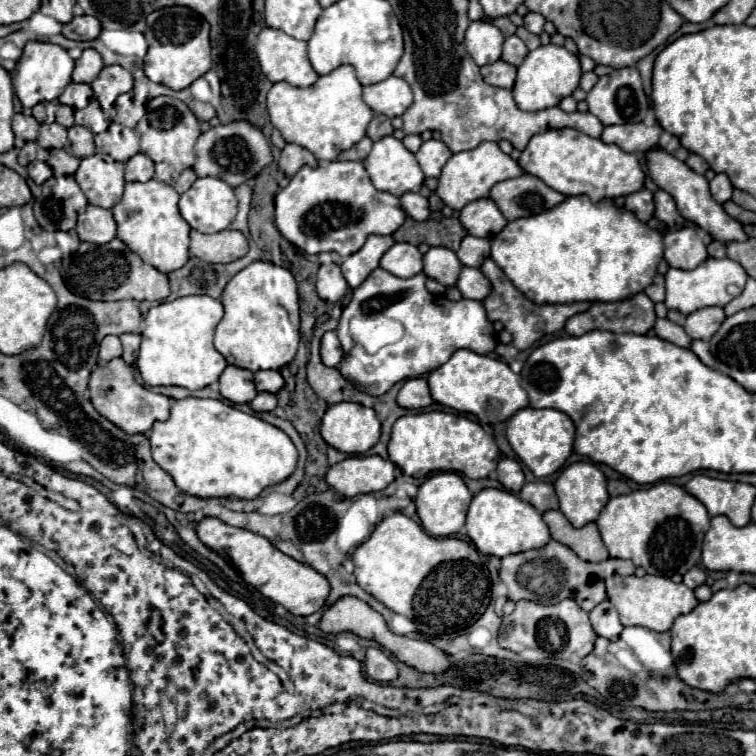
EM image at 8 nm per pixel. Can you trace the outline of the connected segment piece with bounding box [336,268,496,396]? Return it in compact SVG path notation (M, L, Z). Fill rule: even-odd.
M376 268L372 276L368 276L368 280L364 280L364 284L360 284L354 290L352 300L342 310L342 318L336 328L336 334L344 348L340 372L346 380L350 380L356 386L362 386L372 396L380 396L400 380L430 374L460 348L468 348L476 354L494 352L496 332L490 320L486 318L482 302L466 298L450 302L446 298L436 298L426 290L424 284L426 284L424 274L416 274L412 278L398 278L382 268ZM378 314L382 314L392 322L402 324L404 336L394 344L382 346L376 354L368 354L362 344L352 342L348 324L352 316L370 318Z

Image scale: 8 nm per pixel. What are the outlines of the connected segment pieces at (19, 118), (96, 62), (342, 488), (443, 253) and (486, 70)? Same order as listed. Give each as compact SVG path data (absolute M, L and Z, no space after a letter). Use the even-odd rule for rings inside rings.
M26 112L14 114L14 118L12 118L12 130L14 130L16 138L22 138L26 142L38 138L38 128L40 128L40 122L36 122L34 116L30 116Z
M88 48L88 50L84 50L82 56L76 60L76 68L74 68L72 80L74 80L74 82L86 82L86 84L90 84L92 80L96 80L96 76L100 74L102 68L104 68L102 56L100 56L94 48Z
M350 456L334 466L330 466L326 474L326 482L344 498L352 498L356 494L368 494L368 492L380 492L394 480L396 464L390 460L384 460L380 456Z
M430 248L424 254L424 274L428 278L438 280L444 286L454 286L458 280L458 274L462 270L462 264L458 256L448 248Z
M496 60L492 64L486 64L480 68L482 78L490 84L490 86L498 86L498 88L512 88L514 80L516 80L516 66L504 62L504 60Z

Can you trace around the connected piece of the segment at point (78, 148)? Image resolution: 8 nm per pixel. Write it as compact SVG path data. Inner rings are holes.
M70 126L68 128L69 144L65 150L74 154L76 158L92 156L94 154L94 134L84 126Z

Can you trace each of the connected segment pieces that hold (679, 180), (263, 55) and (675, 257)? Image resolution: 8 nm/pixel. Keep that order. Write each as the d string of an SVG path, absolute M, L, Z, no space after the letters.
M652 148L652 152L646 152L646 166L648 166L648 172L650 172L654 184L658 188L666 190L676 200L676 206L680 202L678 212L686 220L696 222L702 230L710 232L720 242L732 242L732 240L744 242L746 240L746 234L742 230L742 224L738 220L734 220L732 216L728 216L724 212L724 208L720 204L716 204L716 200L712 200L712 194L708 190L708 180L702 174L692 172L684 162L680 162L678 158L674 158L672 154L668 154L662 148Z
M262 28L256 42L256 56L270 82L284 80L292 86L312 86L318 80L306 56L306 42L276 28Z
M680 228L664 236L666 252L664 258L668 266L680 270L694 270L700 262L708 258L706 244L702 242L698 230L694 228Z

